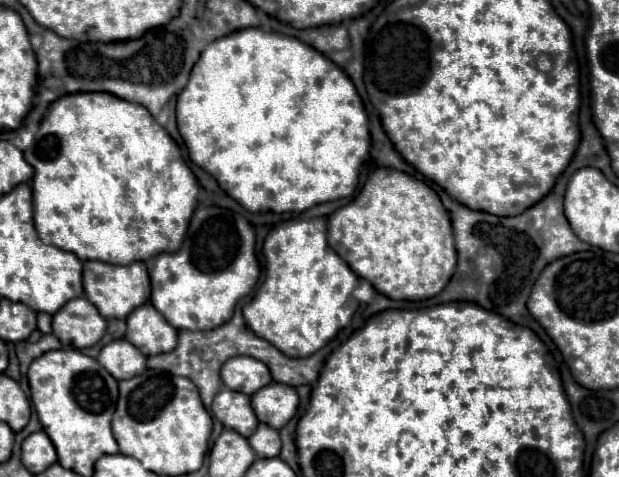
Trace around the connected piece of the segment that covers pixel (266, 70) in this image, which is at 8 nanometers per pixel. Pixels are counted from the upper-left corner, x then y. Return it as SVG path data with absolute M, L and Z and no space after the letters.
M261 28L237 30L233 34L227 34L215 42L211 42L203 50L199 62L191 70L189 84L177 96L177 126L187 144L191 160L197 166L201 166L203 170L207 170L209 174L213 174L217 178L219 186L249 212L303 212L315 204L351 196L359 182L359 168L361 168L363 160L367 158L369 146L371 146L369 118L365 114L363 102L361 102L353 82L349 80L349 76L335 62L331 62L325 54L315 50L311 44L305 44L293 36L285 36L279 32L265 32Z

